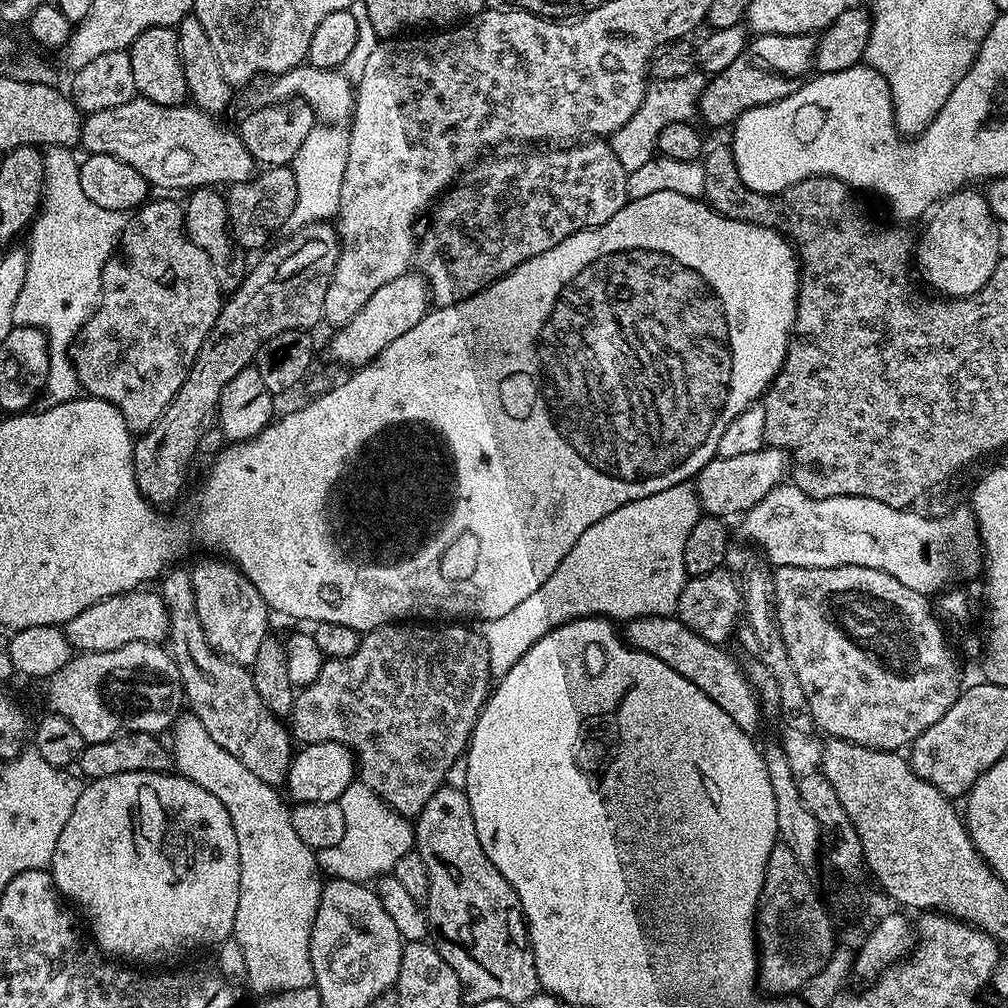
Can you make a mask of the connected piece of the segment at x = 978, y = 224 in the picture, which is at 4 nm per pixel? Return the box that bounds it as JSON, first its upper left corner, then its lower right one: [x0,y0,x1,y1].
[914,186,1001,298]

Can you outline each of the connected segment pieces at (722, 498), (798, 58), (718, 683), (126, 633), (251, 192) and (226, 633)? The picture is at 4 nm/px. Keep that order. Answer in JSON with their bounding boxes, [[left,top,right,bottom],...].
[[694,447,790,518],[699,34,816,125],[622,615,762,733],[66,591,168,653],[226,167,297,250],[191,559,270,666]]

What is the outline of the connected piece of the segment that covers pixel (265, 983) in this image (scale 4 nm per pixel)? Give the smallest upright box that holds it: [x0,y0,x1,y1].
[170,714,322,994]

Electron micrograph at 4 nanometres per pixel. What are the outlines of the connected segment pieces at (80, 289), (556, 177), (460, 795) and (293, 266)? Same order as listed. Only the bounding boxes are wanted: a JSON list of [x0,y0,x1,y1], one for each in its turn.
[[12,148,129,408],[414,138,629,308],[414,788,541,1006],[132,222,340,506]]

